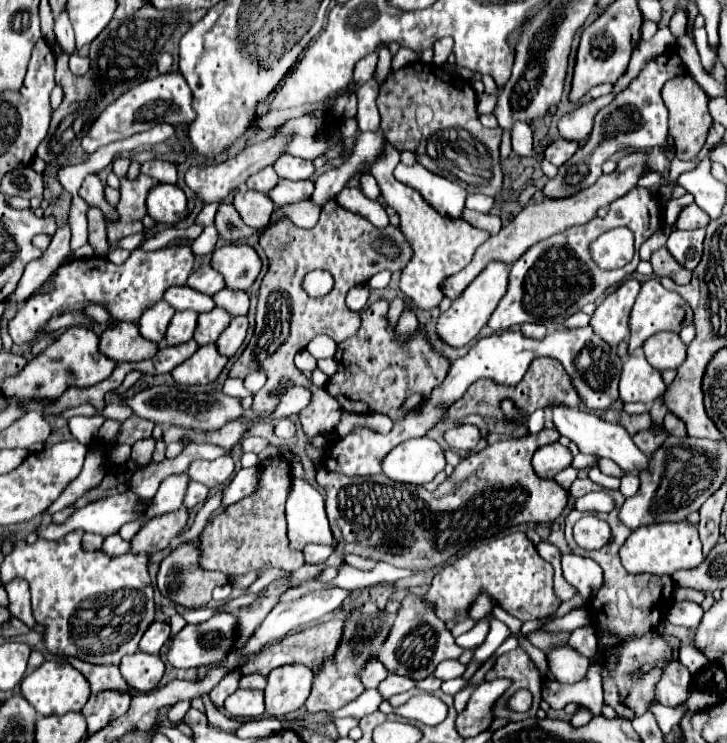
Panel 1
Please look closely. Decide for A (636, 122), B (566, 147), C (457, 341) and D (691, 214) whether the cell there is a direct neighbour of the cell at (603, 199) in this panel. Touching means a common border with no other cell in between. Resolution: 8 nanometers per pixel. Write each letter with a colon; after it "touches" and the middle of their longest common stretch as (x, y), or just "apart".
A: touches (575, 192)
B: apart
C: touches (480, 273)
D: apart

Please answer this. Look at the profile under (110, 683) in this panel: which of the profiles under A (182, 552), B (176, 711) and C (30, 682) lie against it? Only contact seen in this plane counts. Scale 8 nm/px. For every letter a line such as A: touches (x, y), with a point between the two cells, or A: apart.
A: apart
B: apart
C: touches (82, 674)

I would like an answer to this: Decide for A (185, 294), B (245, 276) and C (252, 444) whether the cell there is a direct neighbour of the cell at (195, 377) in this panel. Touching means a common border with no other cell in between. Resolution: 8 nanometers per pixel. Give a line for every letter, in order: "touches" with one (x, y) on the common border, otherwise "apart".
A: apart
B: apart
C: apart

